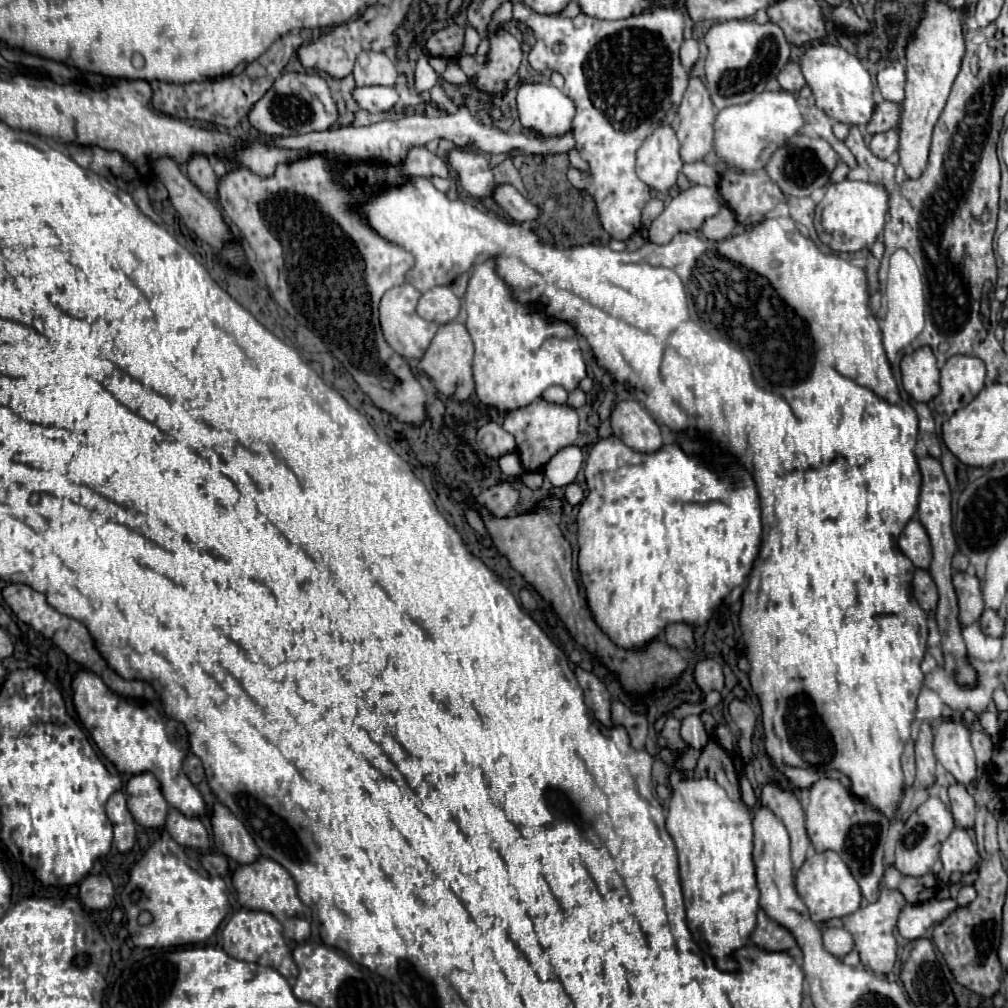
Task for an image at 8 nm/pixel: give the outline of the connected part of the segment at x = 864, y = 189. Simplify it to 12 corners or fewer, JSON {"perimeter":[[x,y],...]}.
{"perimeter":[[844,179],[826,187],[814,227],[832,251],[870,249],[888,193]]}

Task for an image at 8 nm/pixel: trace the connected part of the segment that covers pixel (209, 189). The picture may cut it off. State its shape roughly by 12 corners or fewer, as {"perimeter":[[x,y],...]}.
{"perimeter":[[204,153],[188,159],[188,177],[216,199],[216,175]]}

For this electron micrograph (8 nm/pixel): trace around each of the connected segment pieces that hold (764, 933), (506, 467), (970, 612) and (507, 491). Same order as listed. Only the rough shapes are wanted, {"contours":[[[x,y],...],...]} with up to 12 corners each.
{"contours":[[[758,909],[750,943],[766,951],[802,957],[786,927]],[[516,453],[498,457],[502,473],[516,477],[524,473]],[[956,573],[960,623],[978,621],[984,611],[980,583]],[[514,483],[482,491],[476,501],[492,515],[508,517],[520,493]]]}

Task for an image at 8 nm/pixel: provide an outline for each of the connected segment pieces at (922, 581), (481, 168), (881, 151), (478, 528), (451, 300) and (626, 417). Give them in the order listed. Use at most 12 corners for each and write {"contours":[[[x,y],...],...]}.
{"contours":[[[916,569],[912,595],[924,611],[938,605],[936,585],[928,571]],[[450,151],[450,167],[474,197],[492,197],[498,181],[478,153]],[[898,131],[874,135],[870,149],[880,159],[898,151]],[[466,509],[466,521],[478,535],[486,535],[486,527],[474,509]],[[448,285],[420,297],[418,313],[446,325],[458,317],[460,299]],[[618,401],[614,435],[640,453],[662,445],[658,423],[638,401]]]}

